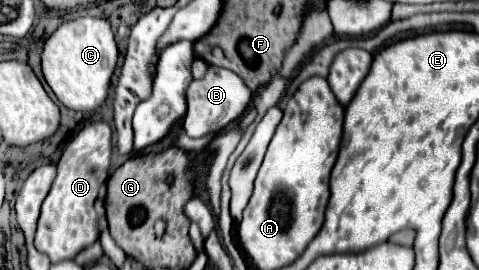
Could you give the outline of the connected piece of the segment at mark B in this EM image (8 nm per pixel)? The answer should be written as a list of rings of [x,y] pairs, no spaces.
[[[208,67],[202,79],[194,79],[190,83],[186,97],[188,97],[188,111],[182,121],[182,127],[188,133],[188,137],[198,139],[210,133],[218,133],[226,125],[236,121],[250,103],[250,89],[236,73],[228,69],[220,69],[220,67]]]

